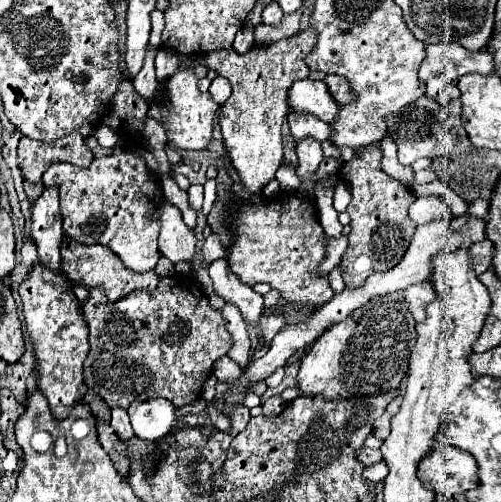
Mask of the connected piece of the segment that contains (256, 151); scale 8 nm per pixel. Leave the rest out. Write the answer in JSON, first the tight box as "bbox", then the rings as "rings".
{"bbox":[199,26,317,194],"rings":[[[309,26],[273,44],[253,46],[247,54],[237,54],[233,48],[223,48],[199,58],[201,66],[215,70],[233,86],[229,100],[221,106],[219,126],[229,158],[241,176],[241,184],[253,194],[261,192],[261,188],[275,178],[275,172],[283,162],[281,124],[289,112],[287,92],[293,82],[309,78],[305,56],[311,48],[315,48],[315,44],[317,30]]]}

